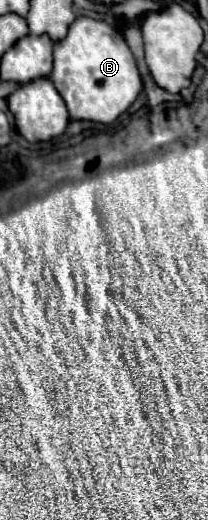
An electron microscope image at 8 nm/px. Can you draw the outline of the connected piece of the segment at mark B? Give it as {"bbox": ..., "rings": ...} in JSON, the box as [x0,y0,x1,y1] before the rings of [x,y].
{"bbox":[50,17,142,123],"rings":[[[78,17],[68,35],[54,45],[54,69],[50,81],[66,101],[70,119],[114,123],[142,91],[140,73],[122,33],[104,21]]]}

